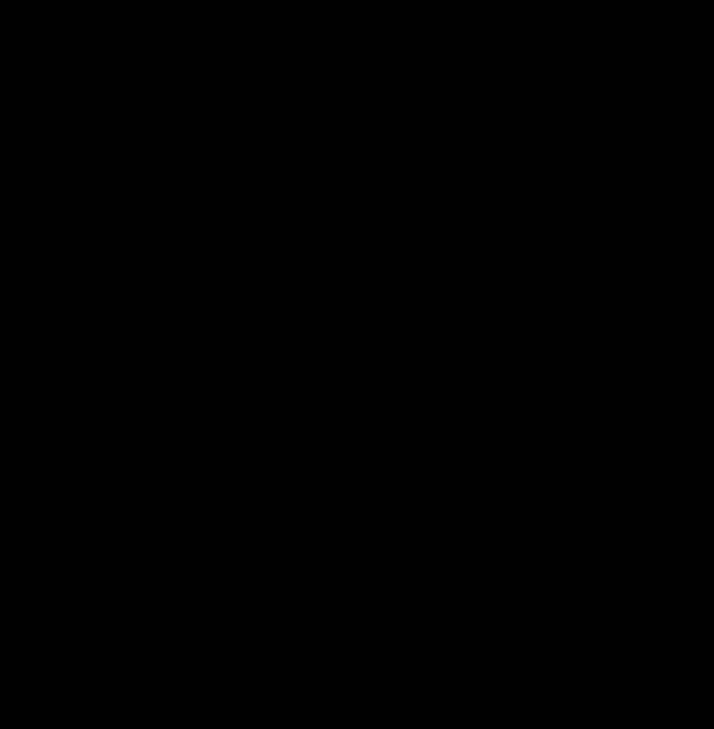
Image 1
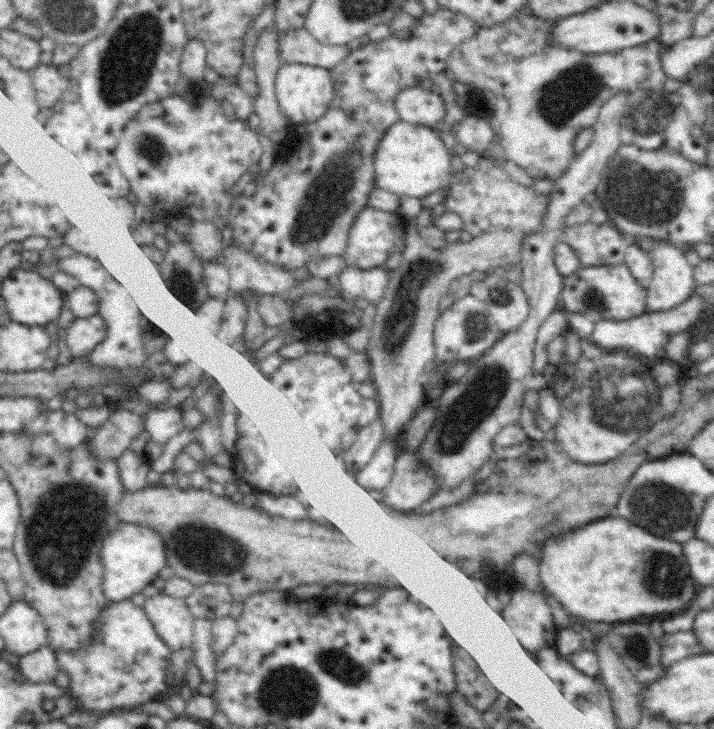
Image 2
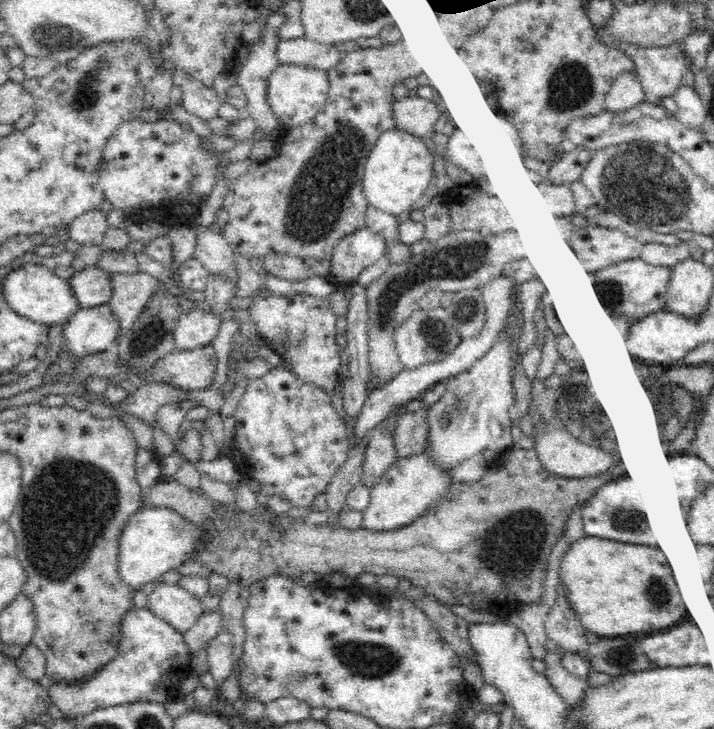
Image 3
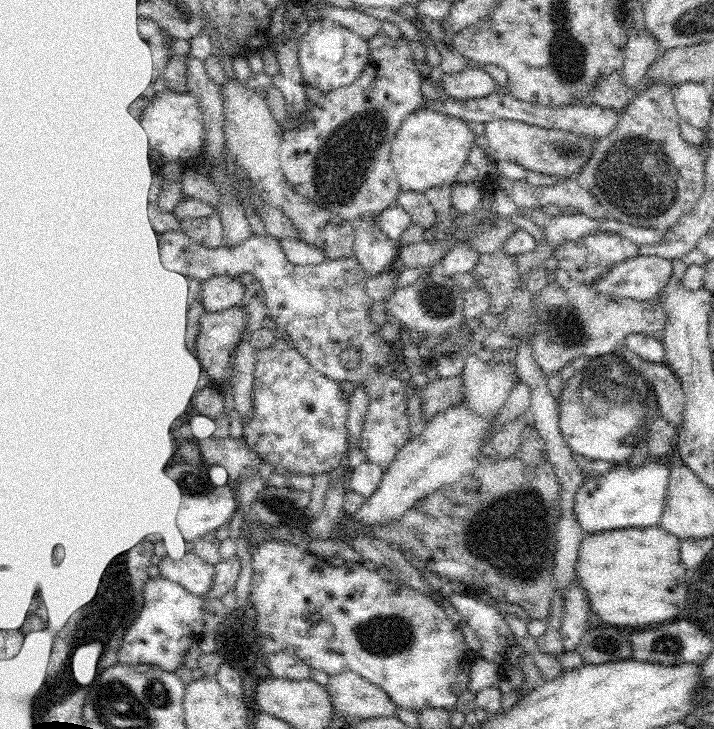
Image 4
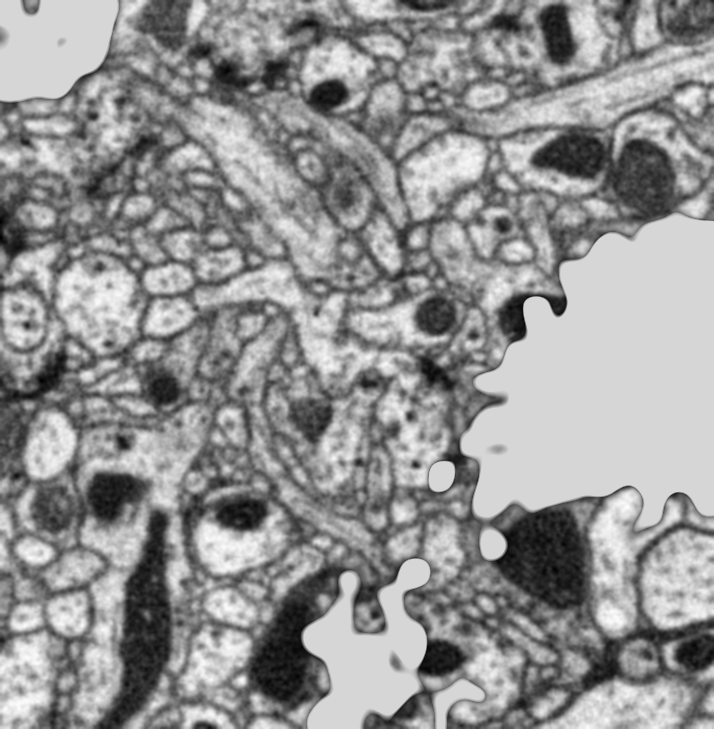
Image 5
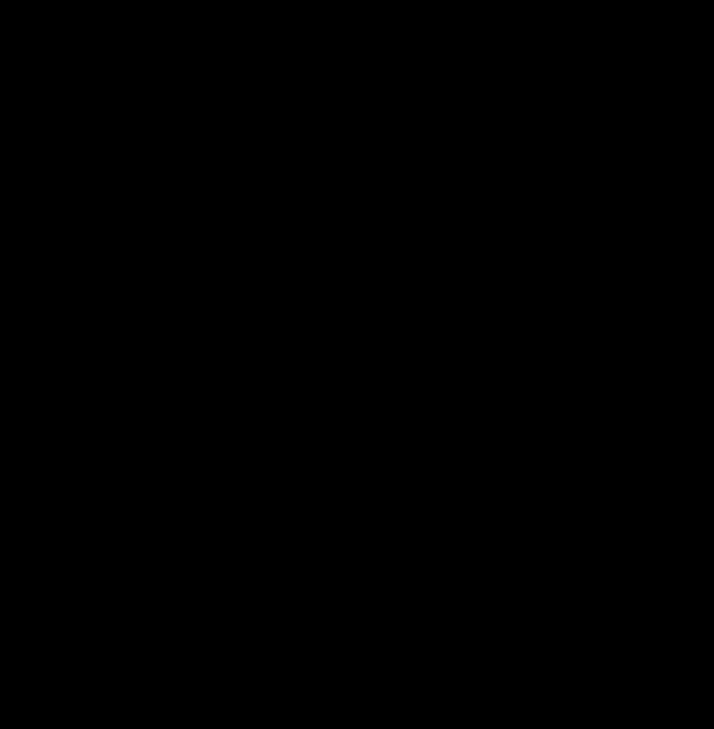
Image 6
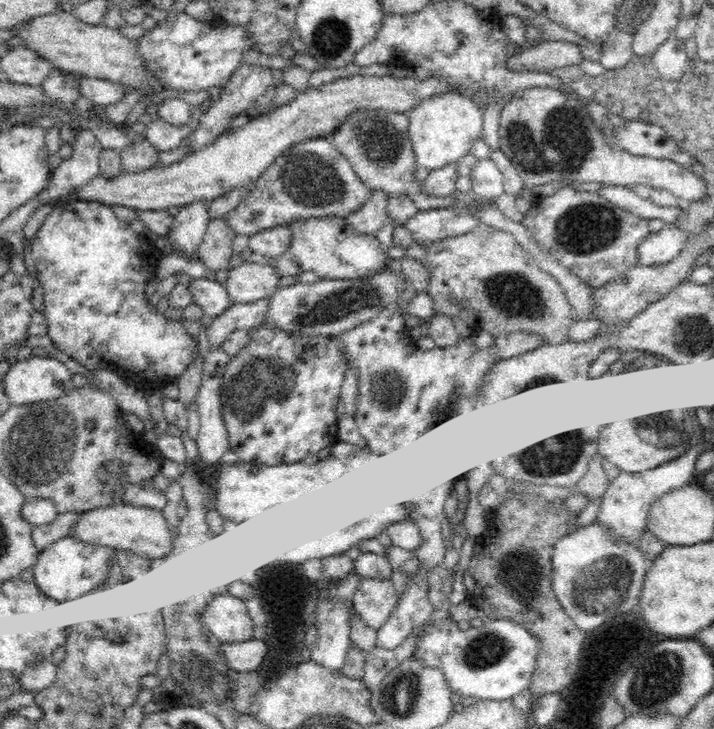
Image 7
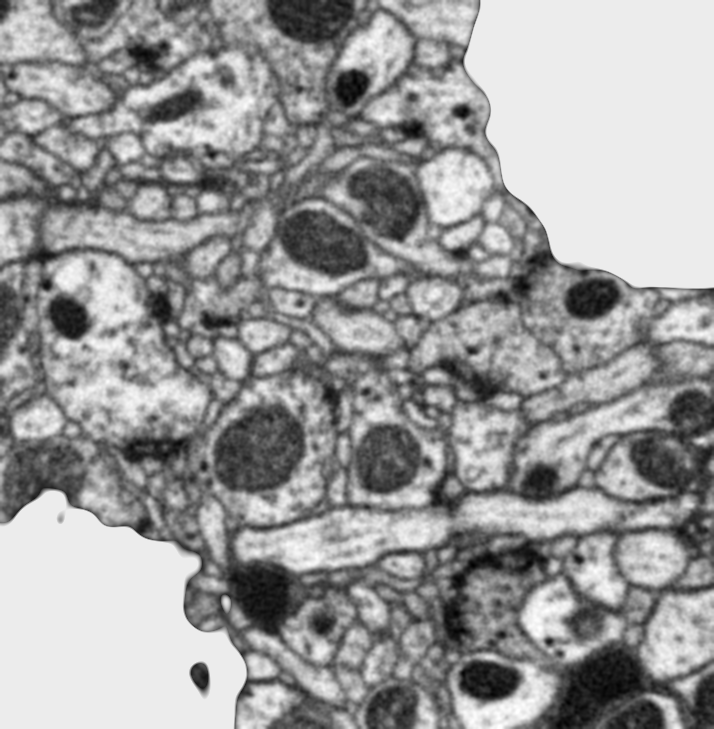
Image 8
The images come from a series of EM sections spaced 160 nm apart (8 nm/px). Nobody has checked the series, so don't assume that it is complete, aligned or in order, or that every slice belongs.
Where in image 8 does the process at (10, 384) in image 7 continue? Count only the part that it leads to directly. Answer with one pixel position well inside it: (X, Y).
(40, 420)

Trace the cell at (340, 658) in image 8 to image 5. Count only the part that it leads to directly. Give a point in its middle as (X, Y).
(401, 548)

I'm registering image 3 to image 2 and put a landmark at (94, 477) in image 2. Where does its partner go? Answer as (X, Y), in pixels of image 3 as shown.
(93, 472)

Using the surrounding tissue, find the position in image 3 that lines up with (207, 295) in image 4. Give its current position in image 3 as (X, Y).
(193, 327)

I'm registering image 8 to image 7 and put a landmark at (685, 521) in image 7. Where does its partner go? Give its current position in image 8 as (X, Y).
(670, 564)

